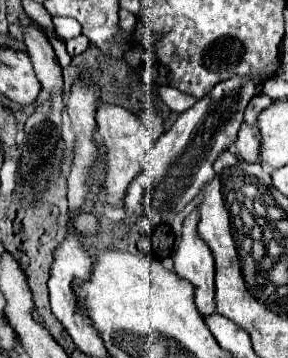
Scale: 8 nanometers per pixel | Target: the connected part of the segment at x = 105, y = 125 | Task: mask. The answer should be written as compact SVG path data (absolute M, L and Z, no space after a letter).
M101 103L97 109L97 135L101 143L107 147L107 181L105 181L105 191L107 191L107 203L115 205L115 199L121 199L127 191L127 185L139 175L141 171L141 161L143 155L149 147L147 137L151 139L151 133L145 129L141 117L131 113L125 107L119 105L109 105Z

